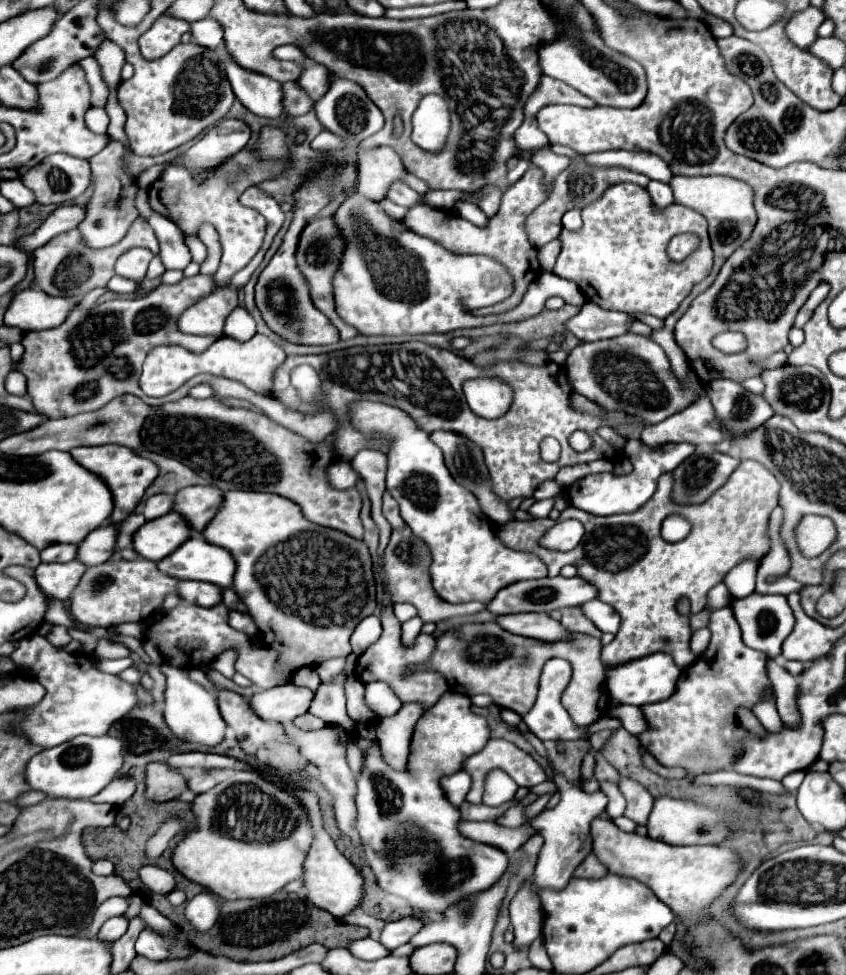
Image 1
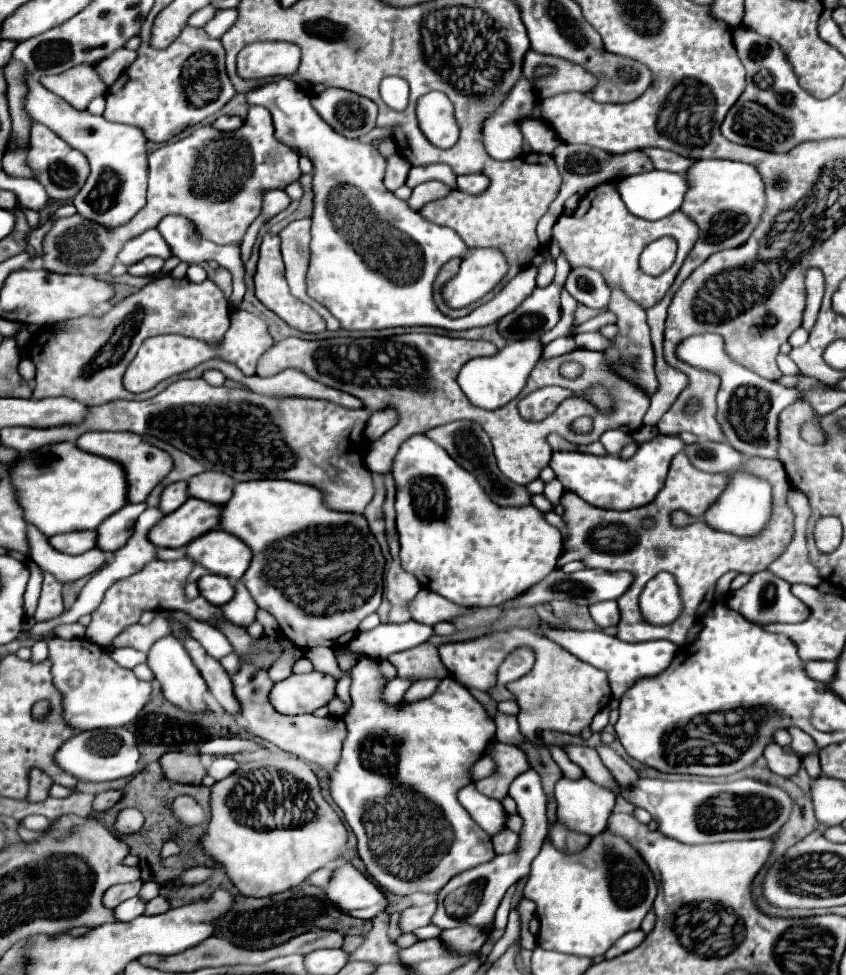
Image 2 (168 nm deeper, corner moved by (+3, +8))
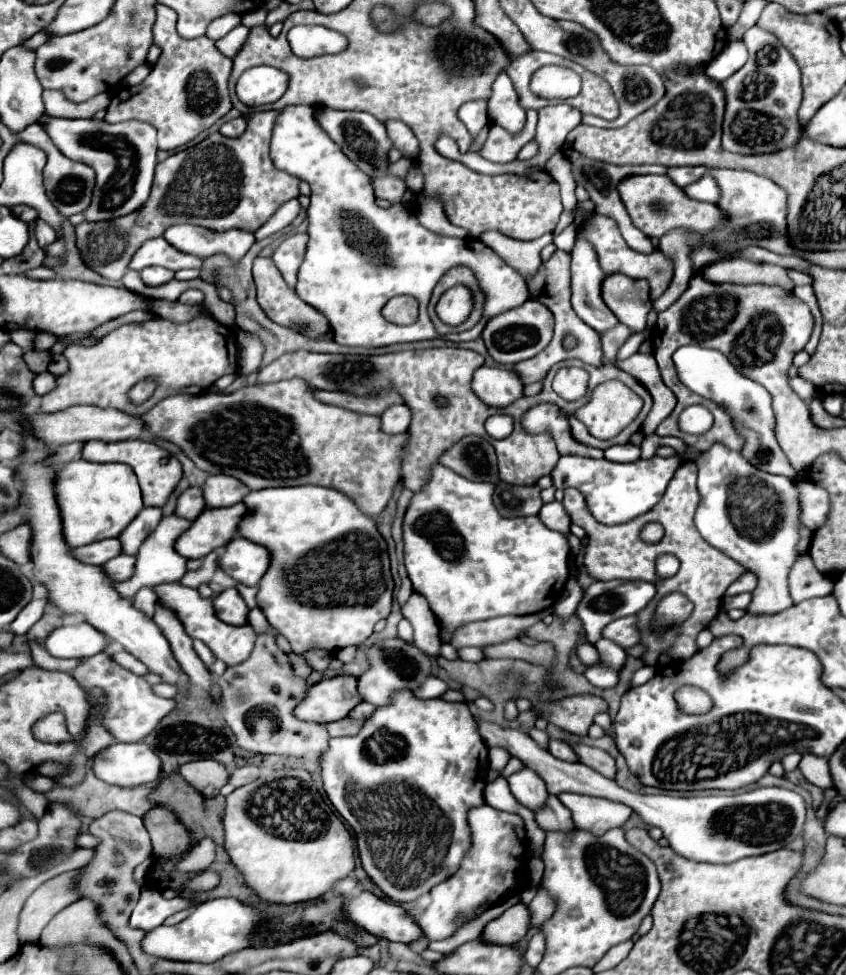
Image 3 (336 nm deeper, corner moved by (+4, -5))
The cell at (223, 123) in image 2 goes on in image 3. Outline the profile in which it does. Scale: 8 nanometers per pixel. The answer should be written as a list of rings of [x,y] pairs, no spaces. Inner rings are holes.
[[[240,115],[238,119],[226,121],[226,123],[220,127],[220,133],[222,133],[222,135],[228,135],[228,137],[240,137],[244,131],[246,131],[246,119],[244,119],[242,115]]]

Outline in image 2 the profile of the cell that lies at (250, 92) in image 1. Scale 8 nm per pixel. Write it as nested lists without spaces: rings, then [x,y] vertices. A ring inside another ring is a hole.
[[[279,78],[267,82],[259,88],[253,88],[245,94],[249,104],[265,106],[275,124],[275,136],[287,146],[295,148],[299,154],[305,154],[313,160],[313,190],[315,190],[315,208],[313,208],[313,240],[311,240],[311,264],[309,264],[309,296],[313,296],[319,304],[323,304],[345,330],[381,330],[395,326],[435,326],[445,330],[467,330],[475,326],[487,326],[499,322],[503,316],[513,312],[527,296],[535,290],[537,266],[529,266],[521,270],[493,300],[481,304],[471,314],[463,318],[449,318],[439,312],[433,302],[433,282],[443,264],[455,258],[455,244],[463,244],[463,240],[451,228],[431,224],[413,212],[405,200],[399,200],[393,192],[383,186],[383,178],[379,178],[379,170],[385,170],[385,158],[371,146],[361,144],[357,140],[343,138],[333,132],[329,124],[313,112],[309,104],[309,96],[301,92],[301,88],[289,80]]]

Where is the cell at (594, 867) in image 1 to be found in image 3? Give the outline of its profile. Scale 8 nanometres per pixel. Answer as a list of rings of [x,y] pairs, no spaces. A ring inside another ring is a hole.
[[[548,795],[546,805],[536,811],[536,821],[546,831],[572,831],[574,829],[570,811],[560,803],[556,795]]]

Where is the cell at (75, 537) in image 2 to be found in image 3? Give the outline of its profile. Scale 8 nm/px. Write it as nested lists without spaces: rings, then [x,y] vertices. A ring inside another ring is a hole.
[[[108,539],[108,541],[96,541],[96,545],[84,545],[74,549],[76,557],[80,557],[80,561],[90,563],[90,565],[104,565],[106,561],[118,557],[122,553],[122,545],[118,539]]]

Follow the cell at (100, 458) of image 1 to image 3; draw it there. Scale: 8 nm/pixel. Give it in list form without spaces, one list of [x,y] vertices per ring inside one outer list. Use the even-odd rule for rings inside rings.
[[[128,439],[118,443],[104,443],[104,441],[88,441],[82,451],[82,459],[94,461],[94,463],[126,463],[138,473],[138,481],[142,487],[142,497],[146,507],[162,507],[178,481],[182,479],[182,465],[176,457],[172,457],[166,449],[152,441],[142,439]]]

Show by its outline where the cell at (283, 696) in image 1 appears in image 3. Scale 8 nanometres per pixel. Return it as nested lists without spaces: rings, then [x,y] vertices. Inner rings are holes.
[[[332,677],[310,687],[308,697],[296,707],[296,715],[308,721],[330,723],[344,719],[360,701],[356,677]]]

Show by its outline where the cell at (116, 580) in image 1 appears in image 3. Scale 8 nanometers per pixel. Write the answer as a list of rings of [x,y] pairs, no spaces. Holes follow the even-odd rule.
[[[162,583],[156,587],[156,593],[158,593],[158,601],[162,605],[168,605],[168,609],[174,609],[174,613],[178,613],[180,621],[186,627],[186,633],[192,639],[200,639],[202,643],[206,643],[216,659],[222,659],[228,667],[232,667],[250,657],[250,653],[254,649],[254,641],[256,641],[254,629],[250,625],[234,627],[234,625],[220,621],[212,607],[212,597],[204,599],[204,597],[200,597],[200,593],[196,589],[182,587],[180,583]]]

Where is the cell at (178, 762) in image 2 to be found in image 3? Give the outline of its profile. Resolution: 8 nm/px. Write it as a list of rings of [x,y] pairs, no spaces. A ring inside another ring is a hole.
[[[204,759],[204,761],[192,761],[188,765],[182,765],[180,775],[190,785],[194,785],[204,797],[216,797],[220,789],[228,783],[230,769],[214,759]]]

